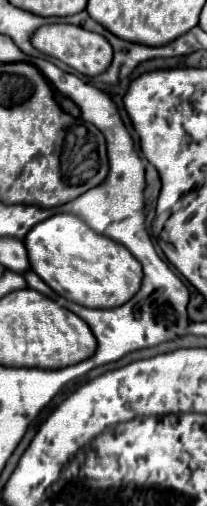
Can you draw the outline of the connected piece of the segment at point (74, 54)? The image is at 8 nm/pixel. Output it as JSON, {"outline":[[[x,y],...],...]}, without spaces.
{"outline":[[[52,23],[52,25],[44,25],[40,27],[34,37],[32,37],[32,45],[41,53],[46,53],[62,63],[66,63],[68,67],[76,69],[82,75],[96,75],[96,71],[106,71],[110,61],[112,61],[112,47],[110,43],[92,31],[86,31],[78,25],[68,25],[68,23]]]}

